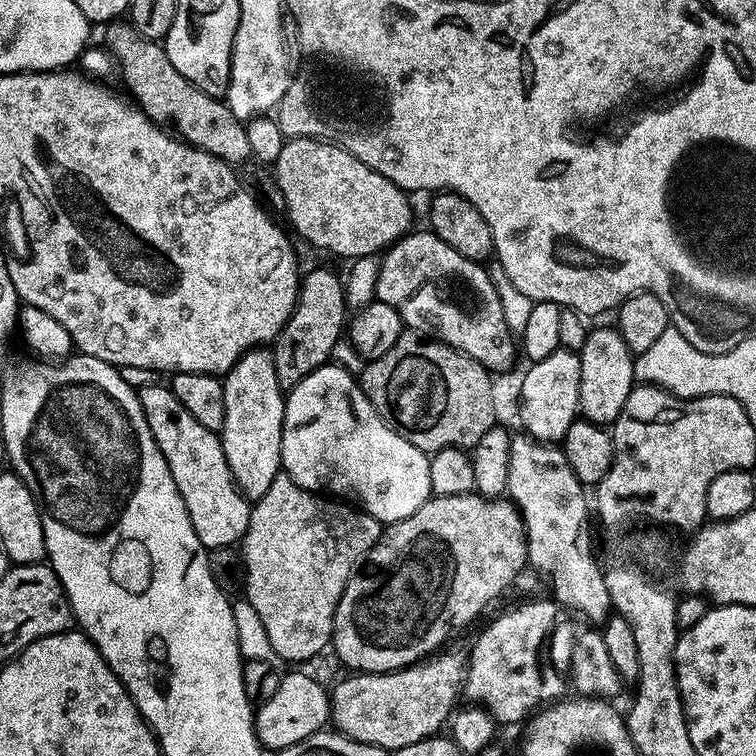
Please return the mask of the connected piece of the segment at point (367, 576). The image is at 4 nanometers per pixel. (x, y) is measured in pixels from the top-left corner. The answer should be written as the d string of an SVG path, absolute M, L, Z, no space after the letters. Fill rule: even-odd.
M475 491L466 494L454 494L453 496L429 496L428 501L410 518L402 518L398 522L387 525L381 531L376 545L365 554L362 566L357 567L350 579L346 582L346 590L338 602L338 610L334 614L332 623L331 651L336 651L336 656L353 673L385 673L396 672L408 665L414 665L431 657L437 650L443 649L449 643L448 635L455 628L464 628L491 600L496 600L516 580L516 575L528 564L528 539L524 536L524 519L520 517L520 511L508 498L489 498L477 494Z

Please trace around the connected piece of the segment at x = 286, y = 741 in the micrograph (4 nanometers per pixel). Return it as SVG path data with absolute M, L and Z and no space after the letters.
M284 672L280 677L280 685L270 702L259 705L256 713L256 737L265 750L279 750L286 746L294 746L306 738L321 731L329 723L331 717L331 699L329 689L323 688L312 676L304 672Z

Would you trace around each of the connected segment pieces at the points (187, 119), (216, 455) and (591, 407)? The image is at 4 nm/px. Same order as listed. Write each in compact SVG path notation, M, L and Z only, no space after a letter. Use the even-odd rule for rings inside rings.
M128 22L109 23L103 32L103 43L112 53L115 67L124 71L124 82L131 99L150 117L152 123L171 130L184 143L193 144L198 150L230 165L241 166L252 160L245 121L234 118L221 97L206 94L182 78L164 53L163 43L142 38L142 34L138 34L138 30L134 30Z
M152 384L149 388L141 387L138 395L150 434L154 442L158 442L162 458L166 458L166 466L170 466L170 474L174 478L174 486L178 486L178 494L182 494L182 502L186 502L194 534L198 534L209 550L239 545L246 534L252 510L248 497L240 491L230 474L219 435L206 430L206 426L202 426L202 422L198 422L198 418L194 418L178 398L174 398L171 387L159 388Z
M615 326L608 328L593 327L586 342L579 350L580 358L580 410L583 419L601 426L615 424L626 398L630 398L632 389L637 383L634 374L634 353L628 349L622 334Z

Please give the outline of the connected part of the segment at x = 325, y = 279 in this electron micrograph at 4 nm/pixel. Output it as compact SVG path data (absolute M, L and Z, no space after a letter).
M316 268L313 272L305 271L300 282L300 295L296 298L296 305L286 322L286 326L278 333L270 351L274 358L274 374L278 374L280 387L290 390L306 378L314 370L333 359L336 343L341 340L346 332L346 305L344 303L344 282L338 275L335 276L328 268Z

